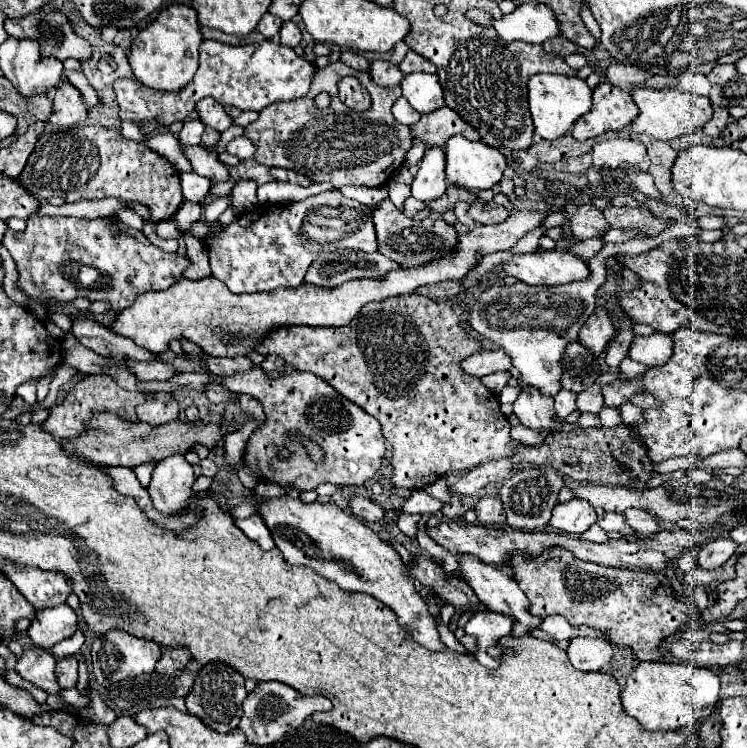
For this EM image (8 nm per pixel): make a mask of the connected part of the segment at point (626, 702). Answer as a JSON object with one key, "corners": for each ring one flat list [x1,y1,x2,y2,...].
{"corners":[[641,661,631,675,627,677,625,689,621,691,623,711,629,717,635,717,641,727,647,731,665,731,665,729,683,729,695,723,701,723,705,717,711,715,719,701,719,675,707,667,695,667,685,663,649,663]]}

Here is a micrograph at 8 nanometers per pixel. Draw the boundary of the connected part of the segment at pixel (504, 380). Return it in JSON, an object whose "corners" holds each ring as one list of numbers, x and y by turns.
{"corners":[[497,371,497,373,491,373,491,375,481,377,481,383,483,383,489,391,497,393,497,391,501,391,501,389,509,383,509,379,511,379,511,373,509,373,509,371]]}

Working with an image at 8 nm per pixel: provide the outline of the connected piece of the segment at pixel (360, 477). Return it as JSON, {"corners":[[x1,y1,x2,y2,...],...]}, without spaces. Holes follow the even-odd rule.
{"corners":[[255,367,249,373,237,373,233,377,223,377,223,383,227,385,227,389,231,389,235,393,249,393,249,395,257,397,261,401,263,409,265,409,267,421,249,437,247,449,245,449,245,457,243,457,245,463,249,465,251,473,259,481,271,481,271,483,277,483,281,487,295,487,297,491,311,491,311,489,315,489,321,483,363,485,381,467,381,461,383,461,383,455,385,455,385,439,383,439,379,421,375,417,371,417,369,413,365,413,355,403,351,403,349,399,345,399,343,395,339,395,333,387,329,387,323,379,315,377,313,373,293,371,293,373,285,375,285,377,271,379,271,377,267,377,263,373,261,367],[301,437,315,441,323,449,325,455,323,455,321,463,315,463,303,451,303,445,299,443],[279,447,287,447,289,449,289,457,287,459,279,457]]}

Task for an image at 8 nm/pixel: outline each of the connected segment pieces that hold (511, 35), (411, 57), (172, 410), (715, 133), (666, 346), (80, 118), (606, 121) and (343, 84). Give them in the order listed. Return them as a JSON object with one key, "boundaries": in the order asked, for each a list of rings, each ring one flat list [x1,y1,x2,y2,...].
{"boundaries":[[[523,3,513,13,503,15,493,23,497,35,505,41,525,41,543,43,559,35,559,25,555,15,545,5]],[[409,51,409,53,405,55,405,59,401,61,399,69,401,69,401,73,403,73,403,75,407,75,407,73,415,73,415,71,435,73,435,65,433,65,431,61,427,61,425,57,417,55,415,51]],[[139,391,145,401,137,405,137,417,141,421,149,421,151,425,163,425,167,421,177,419,179,403,173,393,165,391]],[[715,109,711,121,709,121,707,125,703,125,703,133,709,135,709,137,719,137,721,131,725,129,725,125,729,123,729,119,731,119,731,117,729,117,727,109]],[[655,333,649,337,635,337,629,347,629,357,645,367,661,367,671,357,671,337]],[[63,79,63,83,55,89,53,103,55,109,49,123,55,127,73,127,87,119,87,105,83,103,83,97,67,79]],[[601,83,593,89,593,109,573,125,571,135,577,141,587,141,607,131,621,131,631,125,637,113,639,109,627,91]],[[343,77,339,83,339,99,355,109,355,111,367,111,371,107,371,97,367,93,367,89,355,79,355,77]]]}

